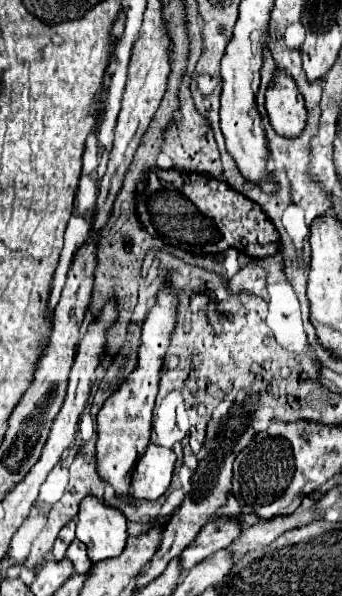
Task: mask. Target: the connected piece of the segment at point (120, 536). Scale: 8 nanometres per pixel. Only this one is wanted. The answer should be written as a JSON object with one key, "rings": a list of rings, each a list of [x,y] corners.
{"rings":[[[85,496],[77,514],[77,538],[87,544],[93,564],[119,556],[127,540],[127,518],[119,508]]]}

